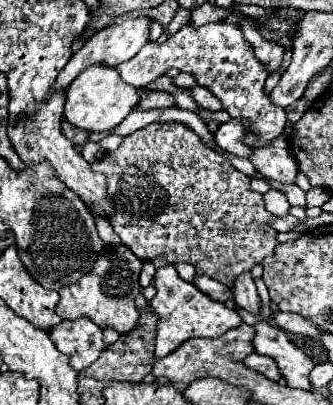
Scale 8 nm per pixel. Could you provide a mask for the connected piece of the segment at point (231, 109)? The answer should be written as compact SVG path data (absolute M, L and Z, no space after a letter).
M212 22L194 28L192 24L186 24L176 34L172 34L166 42L162 44L148 42L132 60L116 66L124 82L136 86L138 90L144 90L148 82L160 78L170 68L178 68L180 72L194 74L200 86L206 86L218 100L222 100L224 110L230 116L248 118L252 124L252 132L260 136L254 148L268 144L284 128L286 110L282 106L276 106L270 94L264 92L264 82L270 72L254 56L254 48L244 38L240 26L226 24L226 22Z

